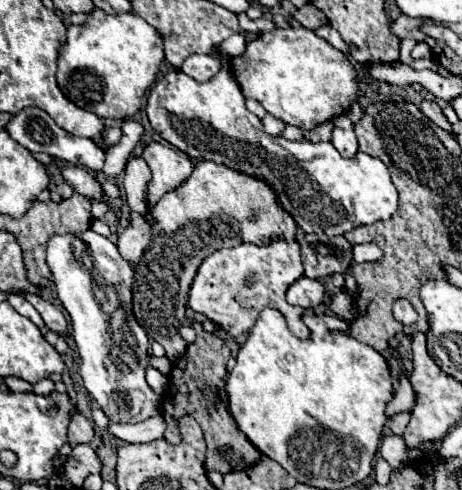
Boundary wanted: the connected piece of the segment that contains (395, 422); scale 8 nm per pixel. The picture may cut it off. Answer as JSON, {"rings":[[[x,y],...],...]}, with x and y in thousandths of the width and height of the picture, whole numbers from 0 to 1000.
{"rings":[[[868,841],[840,855],[840,871],[855,888],[870,890],[887,857],[887,841]]]}

